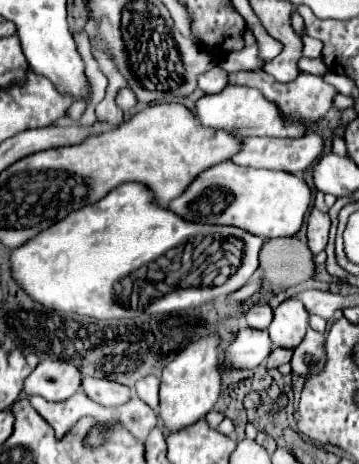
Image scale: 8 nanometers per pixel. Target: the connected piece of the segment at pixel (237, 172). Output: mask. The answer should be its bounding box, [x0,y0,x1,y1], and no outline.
[166,162,312,240]

